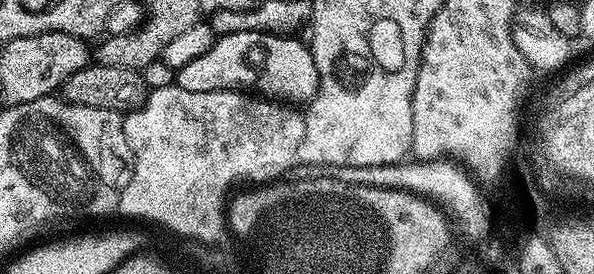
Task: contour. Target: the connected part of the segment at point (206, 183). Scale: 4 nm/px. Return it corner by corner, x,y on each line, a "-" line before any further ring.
175,83
151,90
144,106
124,117
126,139
132,148
132,178
120,196
119,212
128,219
141,217
144,223
160,218
197,237
216,237
224,186
280,179
297,164
298,143
304,138
304,119
292,109
295,108
244,91
215,89
203,93
186,91

